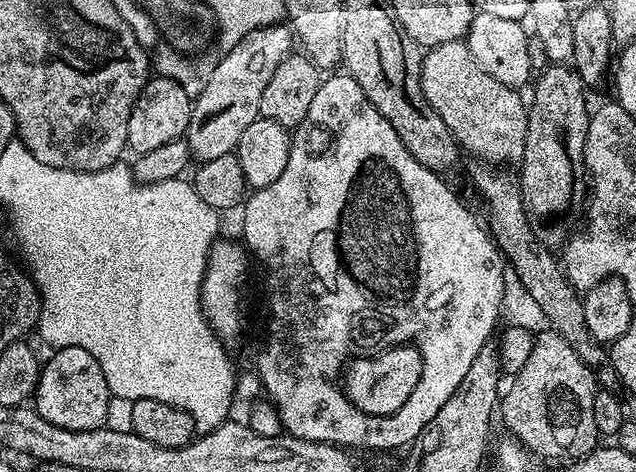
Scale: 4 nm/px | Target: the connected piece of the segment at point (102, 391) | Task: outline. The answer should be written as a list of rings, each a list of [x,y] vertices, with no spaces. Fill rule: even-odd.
[[[65,347],[56,349],[52,357],[42,362],[39,371],[39,382],[33,394],[33,407],[41,415],[41,419],[49,419],[49,423],[57,423],[57,427],[65,427],[69,431],[89,431],[102,429],[108,424],[107,412],[111,409],[113,398],[105,383],[105,371],[101,371],[101,363],[85,351],[85,347]]]

